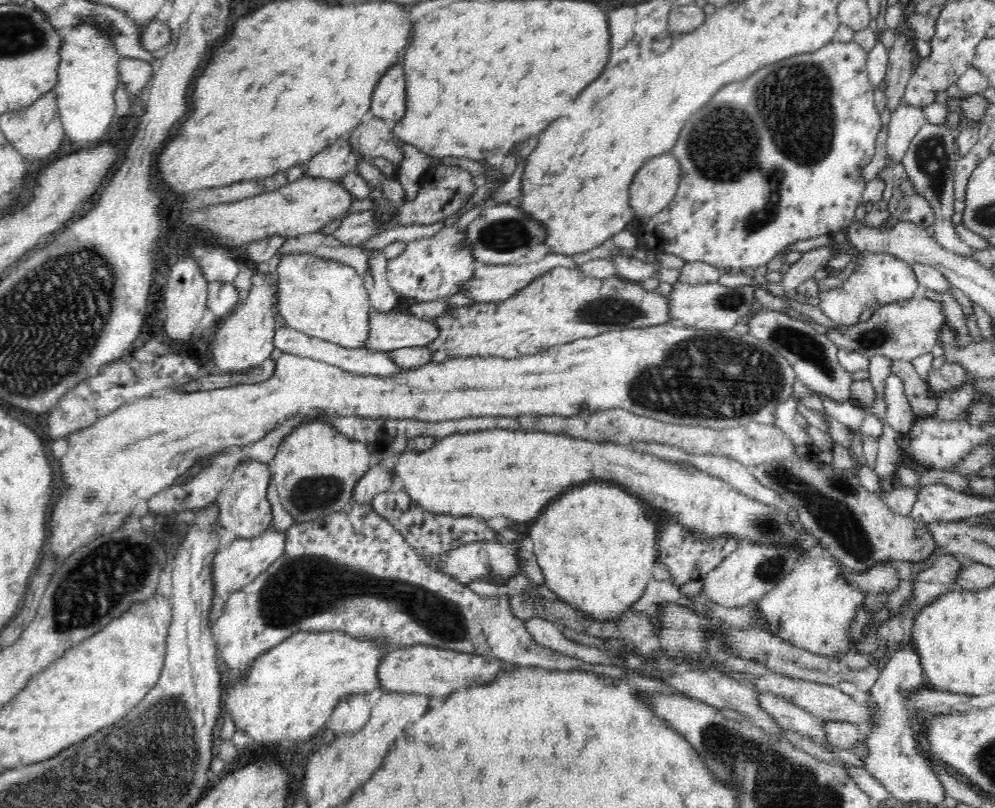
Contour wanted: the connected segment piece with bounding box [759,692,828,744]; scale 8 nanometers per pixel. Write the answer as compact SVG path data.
M770 692L759 694L760 707L768 713L781 728L790 728L800 734L808 734L812 741L821 743L826 739L822 720L814 717L807 710L804 710L781 696Z

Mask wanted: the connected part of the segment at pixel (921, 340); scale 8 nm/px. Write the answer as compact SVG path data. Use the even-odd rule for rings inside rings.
M921 294L908 302L892 303L876 307L868 320L859 320L853 325L837 325L827 328L825 335L839 349L852 350L872 358L886 356L894 360L913 361L917 356L930 353L937 344L937 334L946 323L946 315L940 302L929 300Z

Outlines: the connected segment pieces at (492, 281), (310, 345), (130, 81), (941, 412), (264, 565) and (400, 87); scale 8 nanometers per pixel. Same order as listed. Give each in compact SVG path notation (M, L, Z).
M550 252L540 262L524 264L519 267L478 263L476 264L476 272L463 284L461 294L477 303L496 304L496 302L504 302L504 300L516 296L520 290L524 290L528 286L527 284L537 276L550 272L557 267L578 268L572 257Z
M288 325L275 328L273 343L275 348L278 348L280 352L320 360L321 362L358 376L386 377L394 376L394 374L400 374L400 372L404 371L402 367L398 367L398 365L394 363L394 360L388 358L387 353L384 351L372 350L364 347L360 347L359 349L344 348L339 344L334 344L318 337L308 336L307 334L298 332Z
M120 58L117 64L120 81L124 84L130 99L136 100L138 115L145 111L144 92L154 74L155 64L137 58Z
M968 371L966 377L968 380L966 380L960 388L956 388L956 390L944 394L944 396L939 399L935 413L929 416L950 421L959 420L962 416L970 414L970 412L966 411L970 407L972 400L975 398L974 383L976 378L975 376L970 375Z
M270 527L256 538L236 538L228 545L223 546L223 548L218 548L212 559L213 595L211 609L207 618L209 626L213 626L216 619L222 614L223 606L230 597L230 594L238 589L249 587L256 577L267 571L271 564L280 555L283 555L284 547L285 532L278 532Z
M398 62L383 74L372 91L369 110L389 125L396 124L405 113L404 70Z

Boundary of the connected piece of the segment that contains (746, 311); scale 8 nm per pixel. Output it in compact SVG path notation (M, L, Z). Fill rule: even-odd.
M676 281L672 285L668 303L668 314L671 324L678 327L691 327L692 329L725 330L733 333L735 324L742 316L750 317L751 308L756 298L755 288L739 285L728 288L720 283L706 283L691 285Z

